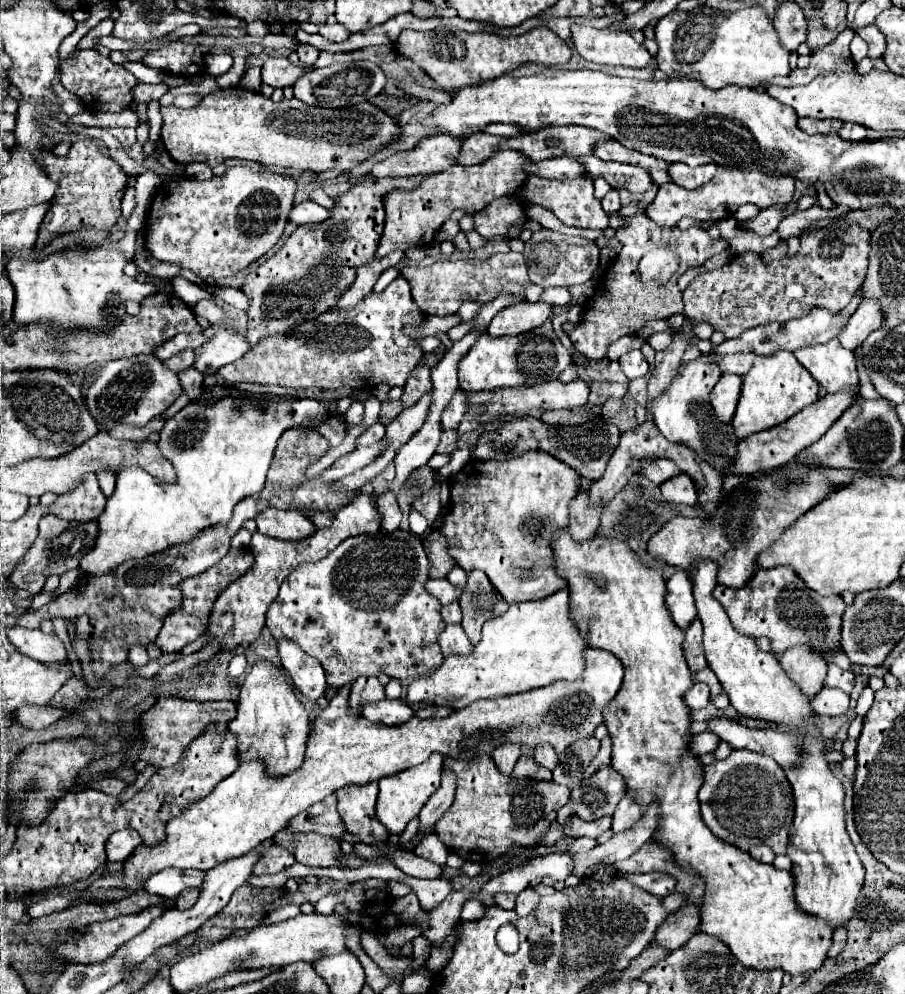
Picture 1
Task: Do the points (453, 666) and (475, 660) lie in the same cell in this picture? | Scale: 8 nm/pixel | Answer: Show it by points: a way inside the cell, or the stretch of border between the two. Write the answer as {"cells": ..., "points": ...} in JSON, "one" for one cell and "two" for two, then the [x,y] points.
{"cells":"one","points":[[462,661]]}

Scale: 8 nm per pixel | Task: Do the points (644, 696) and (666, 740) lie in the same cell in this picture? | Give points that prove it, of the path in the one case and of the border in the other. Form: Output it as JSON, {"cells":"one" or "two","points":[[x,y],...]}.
{"cells":"one","points":[[660,727]]}

